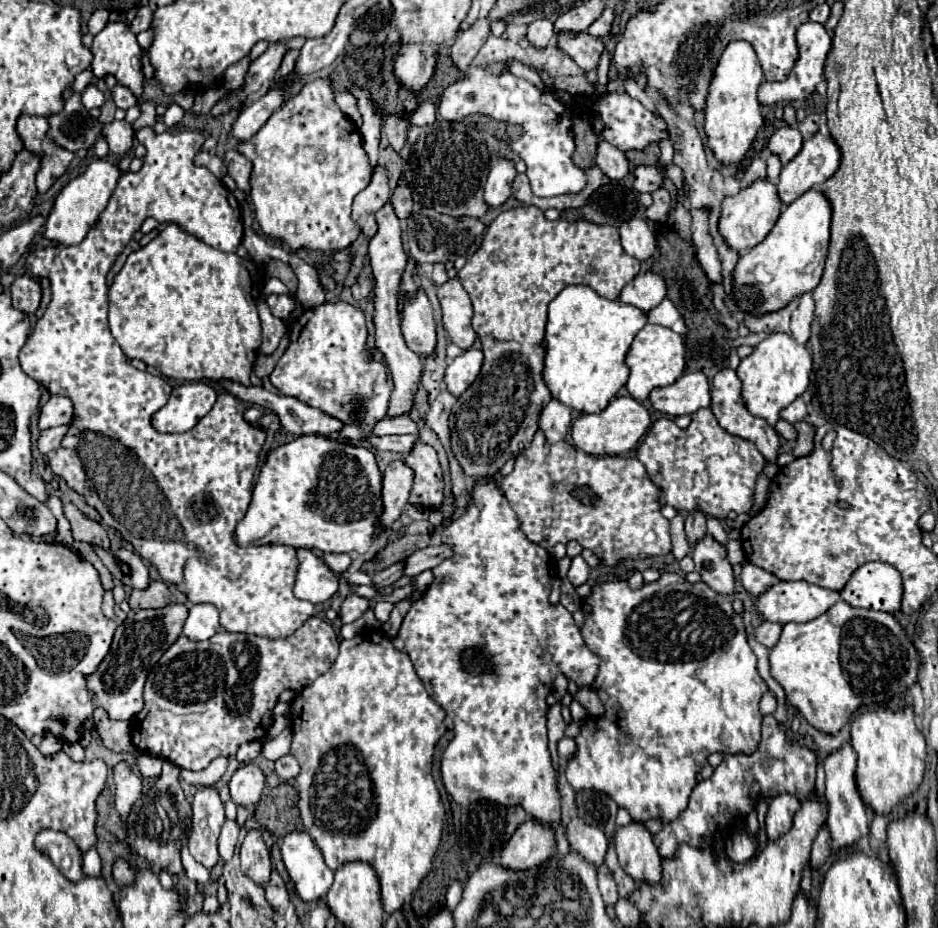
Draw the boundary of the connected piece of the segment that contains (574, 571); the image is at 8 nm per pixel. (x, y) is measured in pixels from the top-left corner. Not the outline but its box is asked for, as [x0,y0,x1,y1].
[567,556,589,587]

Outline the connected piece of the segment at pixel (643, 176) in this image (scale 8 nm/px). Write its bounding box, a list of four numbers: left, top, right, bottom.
[633,166,665,192]

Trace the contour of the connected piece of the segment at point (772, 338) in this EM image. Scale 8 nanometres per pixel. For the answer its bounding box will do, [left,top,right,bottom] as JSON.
[737,334,811,426]

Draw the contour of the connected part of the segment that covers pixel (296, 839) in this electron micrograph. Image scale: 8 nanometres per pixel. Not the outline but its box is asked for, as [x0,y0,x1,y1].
[281,832,333,902]

